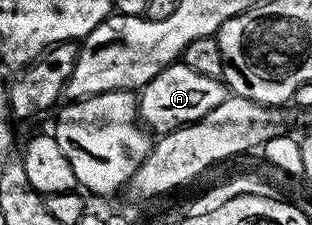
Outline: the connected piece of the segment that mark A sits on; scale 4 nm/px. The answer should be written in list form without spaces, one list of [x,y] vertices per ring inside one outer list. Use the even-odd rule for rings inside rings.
[[[169,64],[147,82],[139,92],[139,116],[146,129],[157,134],[172,132],[175,128],[182,128],[185,124],[193,124],[207,115],[219,102],[223,102],[227,95],[227,88],[218,78],[207,78],[207,74],[198,74],[191,70],[191,66]]]

